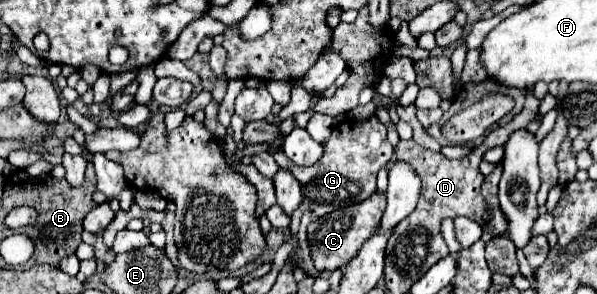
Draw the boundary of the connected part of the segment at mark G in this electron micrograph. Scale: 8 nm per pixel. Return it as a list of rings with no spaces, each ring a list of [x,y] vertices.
[[[375,115],[365,121],[357,121],[349,117],[343,123],[335,125],[329,141],[323,143],[325,153],[317,165],[313,167],[293,165],[293,161],[289,161],[283,151],[277,151],[273,157],[279,167],[289,169],[297,177],[297,181],[301,183],[303,203],[311,209],[311,213],[321,217],[331,213],[333,209],[359,203],[365,197],[373,195],[373,191],[377,189],[375,185],[377,171],[385,167],[393,157],[393,147],[385,135],[387,135],[387,127]]]

